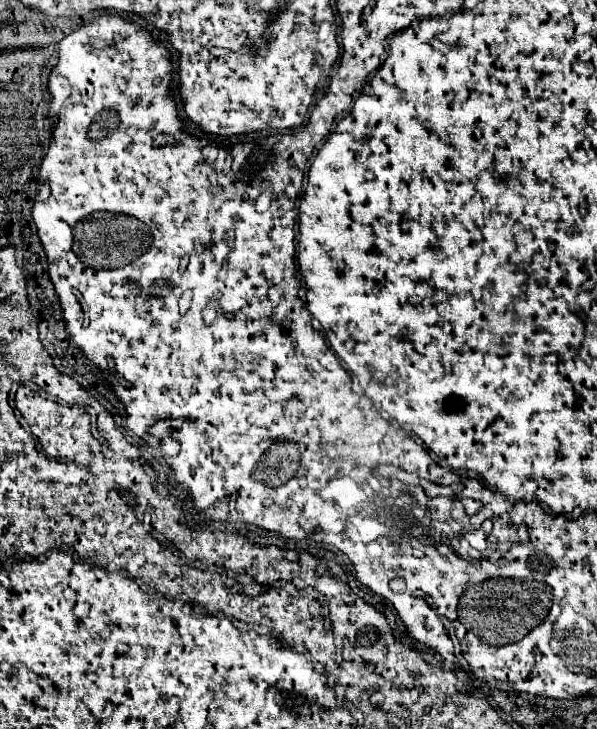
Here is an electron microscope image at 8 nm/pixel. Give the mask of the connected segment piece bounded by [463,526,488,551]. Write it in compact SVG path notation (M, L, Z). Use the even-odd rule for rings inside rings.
M481 526L476 532L466 532L463 534L463 537L469 541L469 544L478 551L483 551L487 548L487 536L487 531L484 531Z

